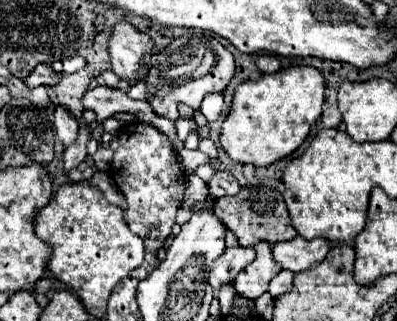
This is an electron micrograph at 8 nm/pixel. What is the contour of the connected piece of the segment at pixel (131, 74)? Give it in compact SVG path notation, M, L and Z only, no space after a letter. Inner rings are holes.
M120 22L114 26L114 34L110 38L110 58L114 72L134 84L150 70L150 64L138 64L142 56L148 56L150 48L152 40L146 34L138 32L126 22Z

